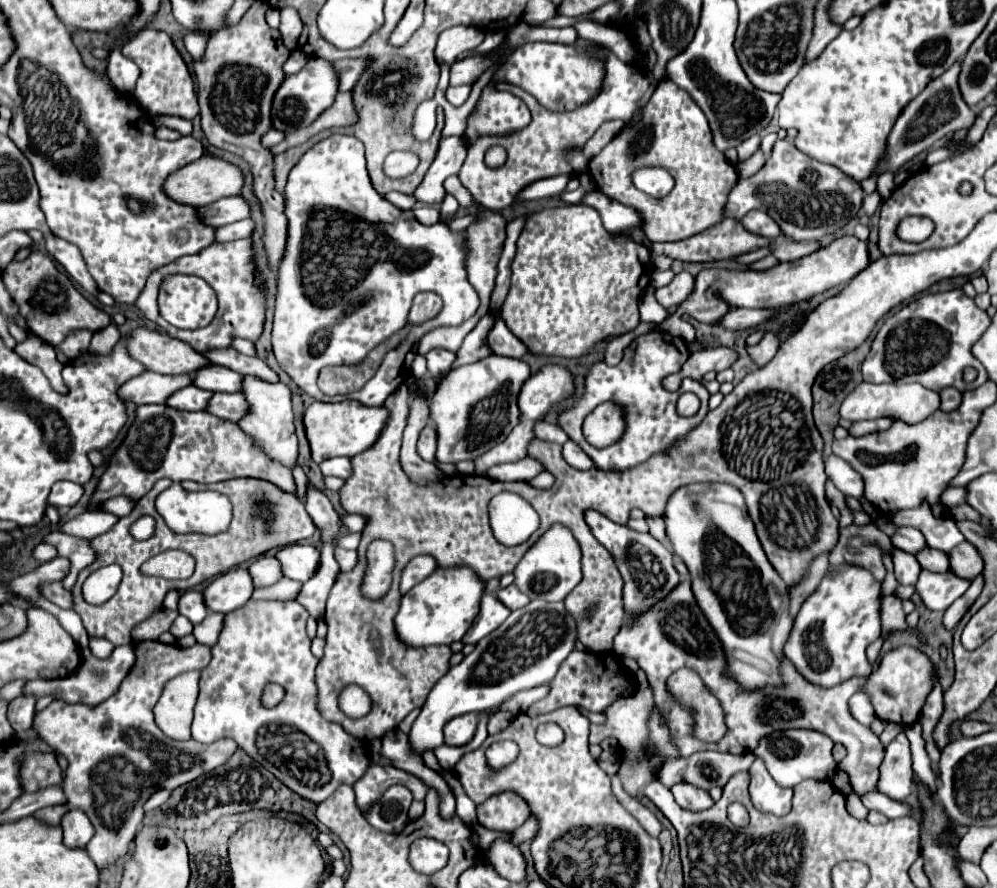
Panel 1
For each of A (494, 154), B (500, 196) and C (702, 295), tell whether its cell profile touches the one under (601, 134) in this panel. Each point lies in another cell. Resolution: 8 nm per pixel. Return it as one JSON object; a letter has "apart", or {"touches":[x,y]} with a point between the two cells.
{"A":"apart","B":{"touches":[601,123]},"C":"apart"}

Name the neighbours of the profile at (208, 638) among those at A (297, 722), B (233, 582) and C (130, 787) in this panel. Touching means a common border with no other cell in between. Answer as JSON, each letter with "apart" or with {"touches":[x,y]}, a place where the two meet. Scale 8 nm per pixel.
{"A":{"touches":[220,633]},"B":{"touches":[217,611]},"C":{"touches":[203,644]}}

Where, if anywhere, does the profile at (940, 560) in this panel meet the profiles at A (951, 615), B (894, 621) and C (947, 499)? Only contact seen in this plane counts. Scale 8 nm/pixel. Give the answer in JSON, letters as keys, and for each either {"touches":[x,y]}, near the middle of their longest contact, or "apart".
{"A":"apart","B":"apart","C":"apart"}

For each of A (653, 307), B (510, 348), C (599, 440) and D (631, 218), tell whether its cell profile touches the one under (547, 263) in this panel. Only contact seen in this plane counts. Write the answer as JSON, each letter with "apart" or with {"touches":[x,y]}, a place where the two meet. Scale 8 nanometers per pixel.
{"A":{"touches":[638,303]},"B":{"touches":[513,332]},"C":"apart","D":{"touches":[601,218]}}

